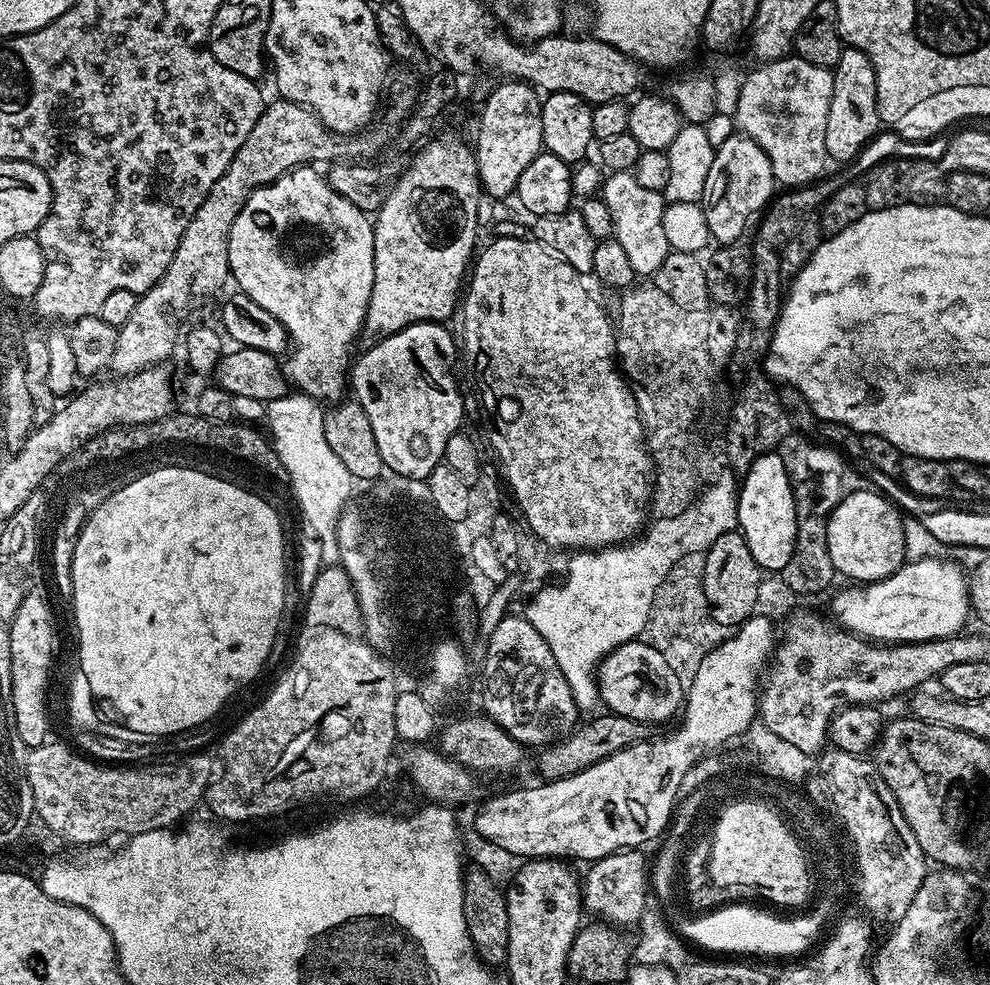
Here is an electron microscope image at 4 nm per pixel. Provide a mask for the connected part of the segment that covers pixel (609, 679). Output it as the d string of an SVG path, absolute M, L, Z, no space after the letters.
M640 638L618 646L609 656L600 661L596 673L596 685L600 687L600 699L609 713L641 720L644 724L659 726L663 720L681 711L686 699L686 689L679 684L669 663L654 646Z

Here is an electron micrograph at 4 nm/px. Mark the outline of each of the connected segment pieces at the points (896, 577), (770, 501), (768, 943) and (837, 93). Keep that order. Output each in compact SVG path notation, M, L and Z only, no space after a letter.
M946 559L905 562L884 580L842 589L832 600L835 623L845 632L881 645L926 643L957 635L968 616L970 620L969 577L954 561Z
M773 450L764 456L759 456L750 466L750 470L743 473L738 484L738 495L736 497L736 523L740 535L744 537L746 546L750 546L750 551L754 553L754 562L758 562L758 566L765 573L783 573L786 562L790 562L790 554L794 554L796 503L786 474L786 466L782 462L779 451Z
M726 904L722 906L724 908L688 919L683 924L682 930L680 929L681 937L714 952L762 954L770 958L777 958L782 952L791 952L796 958L804 954L804 946L810 942L812 934L824 920L822 914L814 914L814 920L804 918L794 922L778 922L774 918L768 918L761 907L736 905Z
M845 47L832 69L832 81L834 94L830 94L830 115L826 118L826 150L829 161L847 162L854 159L882 128L874 66L862 50Z

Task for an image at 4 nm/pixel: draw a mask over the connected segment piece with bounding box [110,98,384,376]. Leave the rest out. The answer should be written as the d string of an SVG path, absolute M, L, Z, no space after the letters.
M276 98L273 104L271 101L258 122L254 122L254 130L246 134L246 142L238 146L238 154L234 154L222 178L214 182L202 206L194 210L194 218L190 218L178 242L178 250L174 250L174 258L162 278L137 299L130 318L119 327L118 346L114 346L111 371L114 370L116 376L133 376L136 372L163 365L164 359L178 348L175 312L186 311L195 300L204 300L214 295L224 283L229 283L230 230L234 226L234 218L238 218L242 206L246 206L254 190L273 184L278 177L294 168L315 165L315 160L371 161L371 156L378 155L384 144L383 134L372 131L364 130L352 135L331 132L309 108L283 98Z

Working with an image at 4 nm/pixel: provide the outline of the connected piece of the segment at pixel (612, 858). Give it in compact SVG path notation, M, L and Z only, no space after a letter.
M625 850L622 852L615 852L606 858L595 861L591 865L592 868L588 872L588 877L583 877L582 880L582 904L585 909L588 908L593 912L597 921L610 924L613 926L621 926L620 924L639 925L640 918L649 903L648 894L650 898L650 868L647 864L644 865L645 853L640 850Z

